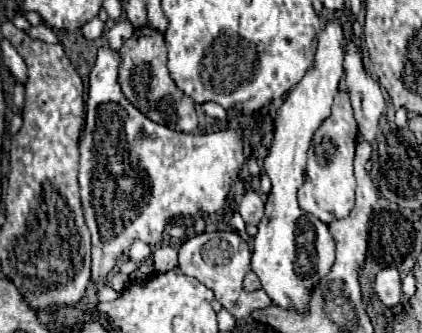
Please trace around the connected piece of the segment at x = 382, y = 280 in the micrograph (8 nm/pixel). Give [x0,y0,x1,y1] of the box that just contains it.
[374,267,402,307]

